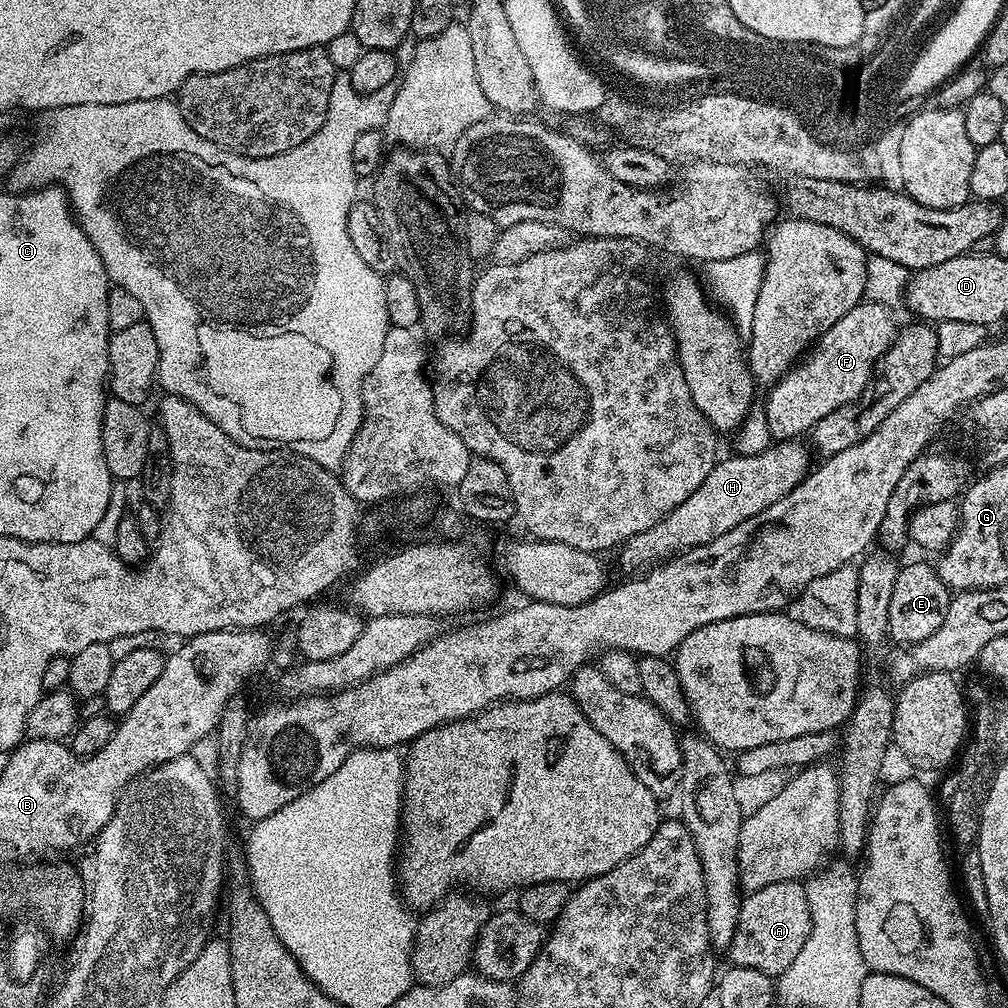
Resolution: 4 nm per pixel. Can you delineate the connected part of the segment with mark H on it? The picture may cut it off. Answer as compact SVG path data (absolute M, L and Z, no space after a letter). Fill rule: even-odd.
M799 439L782 440L769 444L766 450L762 450L758 454L749 456L732 454L729 460L717 459L710 474L706 474L706 479L702 481L702 486L698 486L698 490L694 490L694 494L690 494L690 498L686 498L686 502L682 502L674 510L670 510L670 514L666 514L654 526L650 526L650 530L646 530L642 534L634 534L630 539L624 541L619 549L619 552L621 551L621 566L644 570L657 562L670 560L672 557L680 555L681 552L688 552L692 548L702 546L706 542L734 530L734 526L746 522L746 518L754 518L762 510L766 510L766 506L774 506L774 502L778 502L778 498L786 498L786 494L790 494L790 490L794 490L794 486L802 483L810 471L810 464L808 465L809 445L800 443L804 442Z

